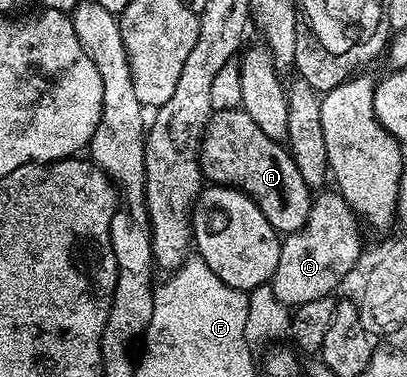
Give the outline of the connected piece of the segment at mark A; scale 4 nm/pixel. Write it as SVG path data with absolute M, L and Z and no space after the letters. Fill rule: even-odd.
M243 109L217 110L207 121L207 129L203 131L203 140L199 143L199 166L203 170L203 177L208 183L221 186L234 186L250 195L261 208L269 224L286 236L297 232L308 220L313 197L310 186L305 184L297 164L290 151L280 142L273 141L258 127L256 118L249 116Z

